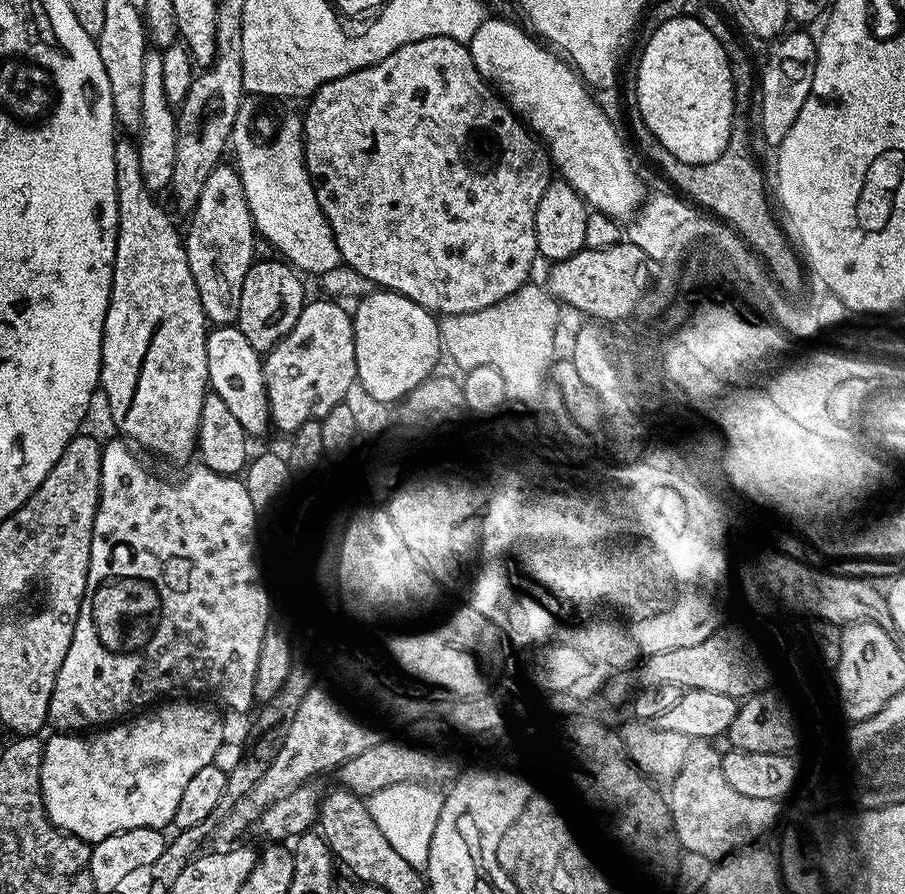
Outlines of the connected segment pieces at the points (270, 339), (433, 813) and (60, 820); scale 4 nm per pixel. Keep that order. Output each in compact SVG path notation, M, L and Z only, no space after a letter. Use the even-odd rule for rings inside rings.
M260 258L253 263L242 282L242 298L236 319L242 334L246 334L246 342L250 342L250 346L254 346L254 350L261 354L267 353L282 337L287 336L306 303L304 284L299 280L301 277L297 269L283 259L275 259Z
M399 784L376 792L366 802L366 812L376 833L403 864L415 870L427 865L429 844L444 805L441 795L428 792L431 791L422 789L417 784Z
M176 698L161 704L164 705L157 712L145 711L140 714L145 716L132 718L137 720L116 722L103 730L93 731L89 740L84 734L52 734L49 740L43 741L40 794L44 799L48 821L54 828L69 836L77 836L91 846L122 830L164 830L172 824L174 810L178 810L178 802L190 778L213 763L215 751L226 740L226 734L224 724L220 721L221 713L215 707L188 698Z

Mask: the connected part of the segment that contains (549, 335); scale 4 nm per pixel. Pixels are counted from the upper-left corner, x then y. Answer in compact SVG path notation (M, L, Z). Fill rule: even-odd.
M526 282L517 292L474 312L441 315L438 323L447 355L449 352L456 360L494 364L502 370L509 393L536 398L546 383L544 375L556 344L562 305L547 287L532 283Z

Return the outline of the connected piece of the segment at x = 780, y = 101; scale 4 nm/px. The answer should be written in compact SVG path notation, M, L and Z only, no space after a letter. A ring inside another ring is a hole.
M808 30L796 31L800 32L789 31L771 45L772 53L764 64L764 73L758 76L760 132L765 142L772 146L780 145L786 134L790 134L790 126L794 126L798 110L802 110L802 102L806 102L810 94L810 86L814 86L817 37L811 36Z

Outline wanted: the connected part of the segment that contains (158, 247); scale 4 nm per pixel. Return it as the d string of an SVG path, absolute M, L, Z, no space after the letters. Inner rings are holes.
M120 138L114 150L120 225L116 235L112 293L100 347L100 388L108 403L112 424L125 441L141 444L146 451L157 452L168 460L184 460L196 452L198 418L202 418L204 393L209 391L206 338L210 328L198 298L198 286L194 286L194 274L190 274L181 229L172 225L171 218L156 201L159 199L144 185L136 146L135 139Z

